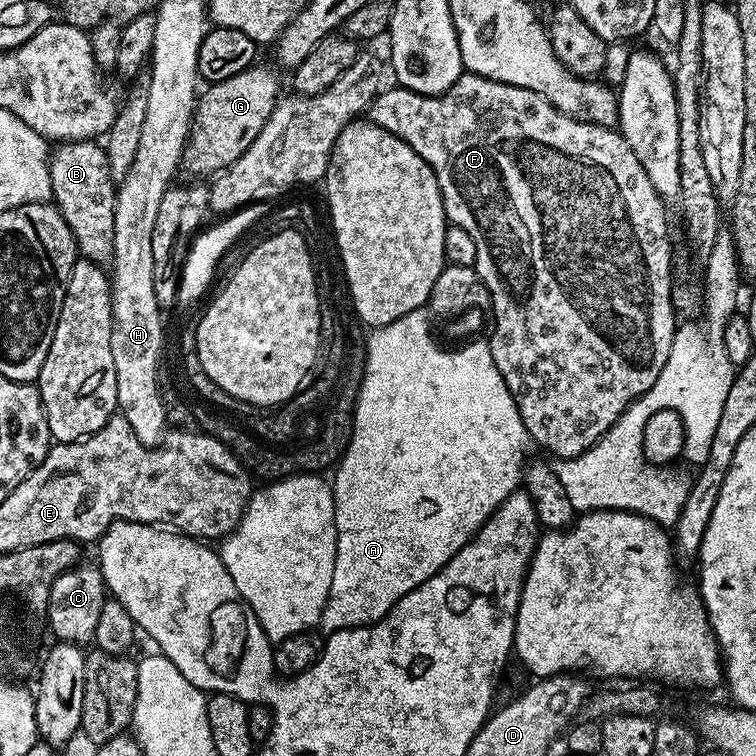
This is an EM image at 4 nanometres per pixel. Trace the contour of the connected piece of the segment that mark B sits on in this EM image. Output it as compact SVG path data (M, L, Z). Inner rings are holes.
M75 140L65 141L57 148L49 157L53 203L70 226L77 253L83 259L105 261L113 250L117 187L103 145L93 140Z

